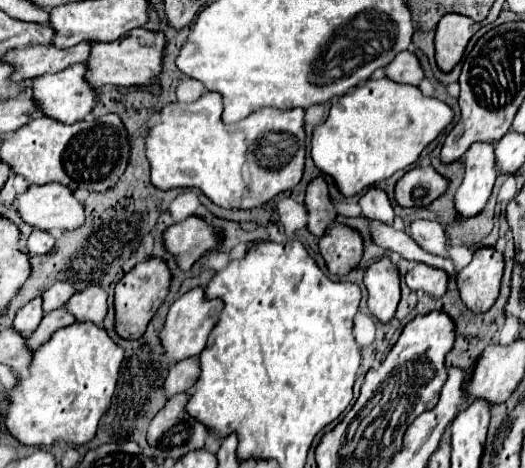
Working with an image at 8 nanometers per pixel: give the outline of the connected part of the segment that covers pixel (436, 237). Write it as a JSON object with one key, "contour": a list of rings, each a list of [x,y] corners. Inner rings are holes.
{"contour":[[[414,219],[410,223],[410,237],[416,239],[416,243],[434,255],[446,255],[448,257],[448,243],[446,243],[446,229],[434,221],[434,219]]]}

